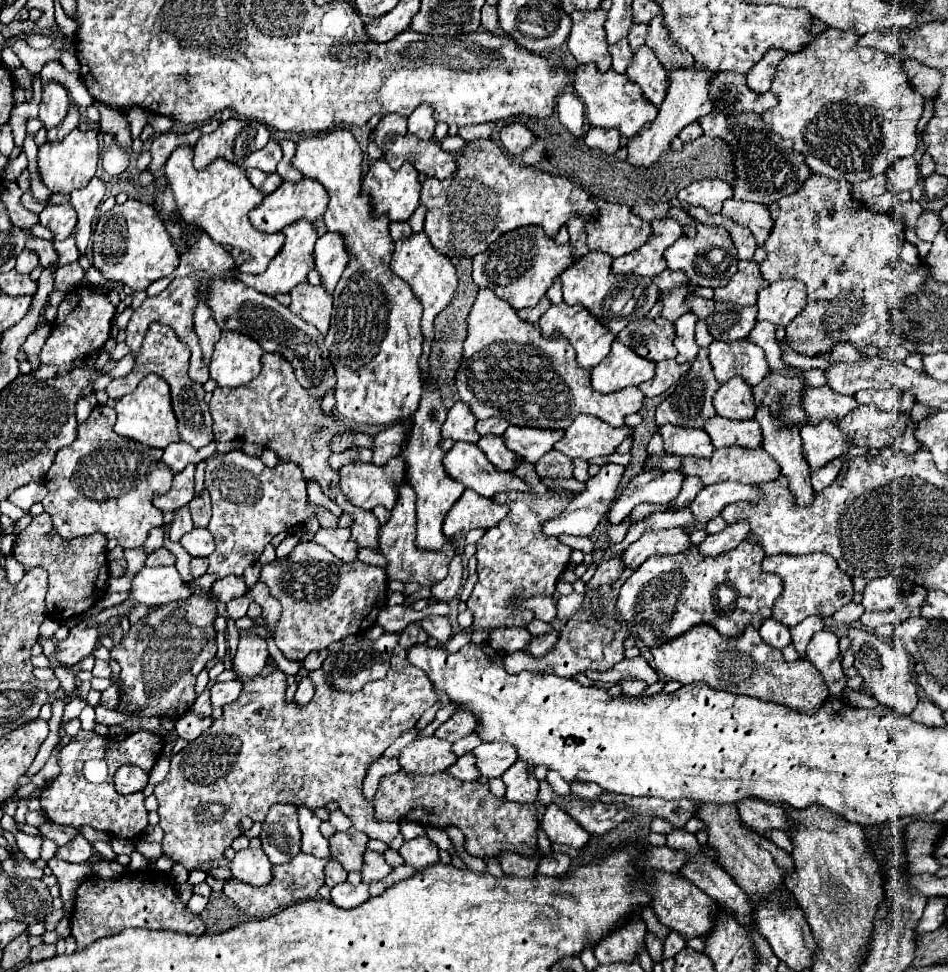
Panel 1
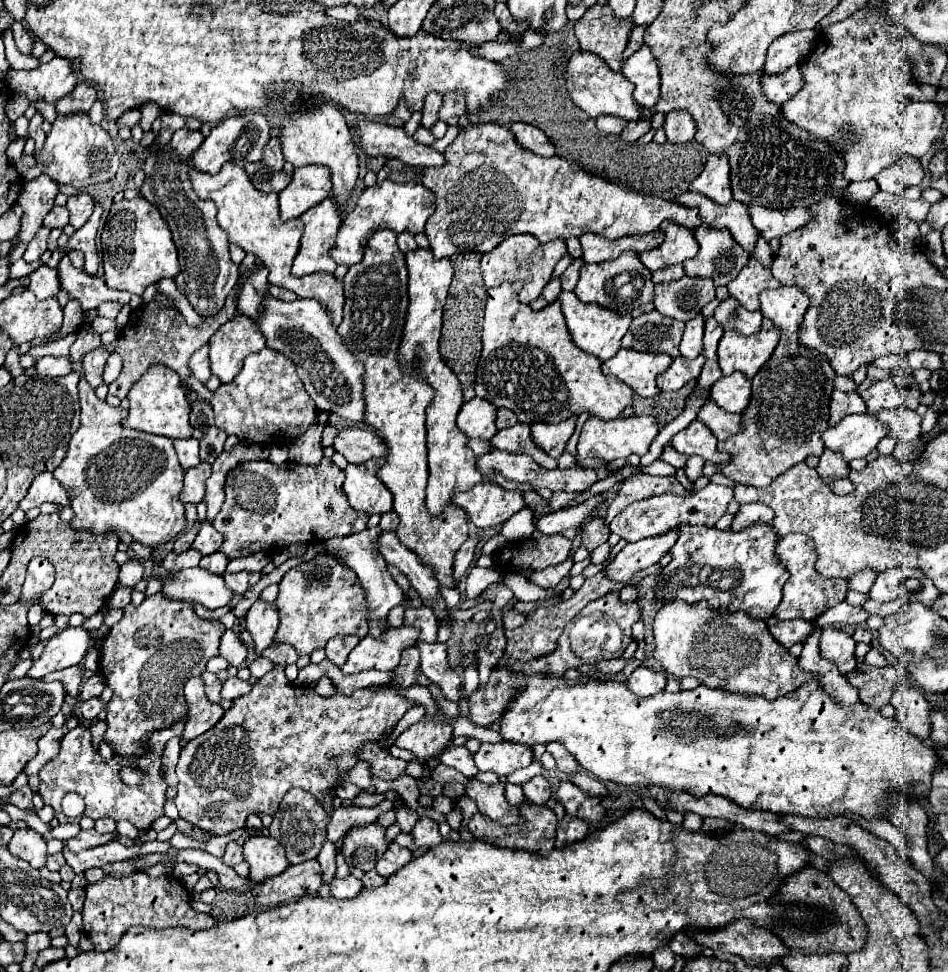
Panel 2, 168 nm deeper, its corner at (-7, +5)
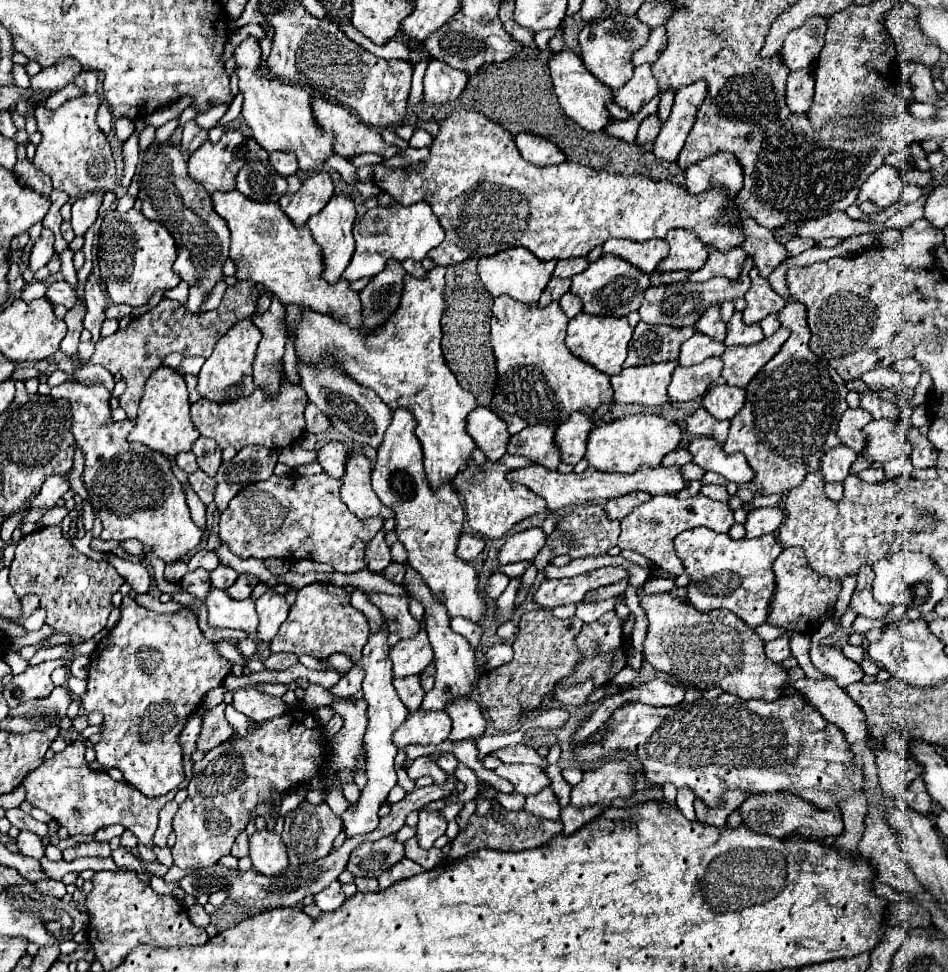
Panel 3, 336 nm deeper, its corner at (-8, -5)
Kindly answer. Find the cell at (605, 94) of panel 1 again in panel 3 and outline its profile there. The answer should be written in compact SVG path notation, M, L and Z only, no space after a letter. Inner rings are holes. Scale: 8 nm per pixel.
M573 51L555 53L549 59L549 71L551 71L551 79L553 79L553 87L555 87L559 105L577 125L581 125L585 131L601 131L611 123L611 115L609 115L607 107L613 103L615 91L611 87L607 87L605 83L601 83L599 79L595 79L595 75L591 75L591 71L587 71L587 67L583 65L583 59L579 55L575 55Z

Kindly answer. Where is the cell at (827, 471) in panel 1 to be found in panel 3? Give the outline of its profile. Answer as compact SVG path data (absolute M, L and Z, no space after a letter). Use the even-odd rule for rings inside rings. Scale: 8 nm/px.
M845 445L833 447L831 451L827 451L827 455L823 455L821 459L821 475L825 483L835 483L835 481L845 481L845 477L849 475L849 467L853 465L853 461L857 459L857 453Z

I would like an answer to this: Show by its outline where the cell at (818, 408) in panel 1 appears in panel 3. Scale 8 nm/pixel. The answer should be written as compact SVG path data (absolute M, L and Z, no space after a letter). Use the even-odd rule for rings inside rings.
M861 407L857 409L847 409L839 421L837 433L843 445L851 447L853 451L861 451L865 447L865 435L863 435L863 425L867 425L871 421L871 415L867 415L867 411L863 411Z

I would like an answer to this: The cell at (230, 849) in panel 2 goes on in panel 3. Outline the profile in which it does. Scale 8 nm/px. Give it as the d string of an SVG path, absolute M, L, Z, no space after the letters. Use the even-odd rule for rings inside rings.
M243 831L241 835L239 835L239 839L233 843L233 849L231 849L231 855L233 857L237 857L237 859L241 859L241 857L247 857L247 847L249 847L249 837L247 837L247 833Z

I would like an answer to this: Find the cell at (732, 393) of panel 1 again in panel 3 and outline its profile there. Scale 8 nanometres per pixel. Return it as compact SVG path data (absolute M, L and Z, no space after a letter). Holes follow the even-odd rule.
M717 385L703 397L703 407L715 419L733 419L743 409L745 389L731 385Z

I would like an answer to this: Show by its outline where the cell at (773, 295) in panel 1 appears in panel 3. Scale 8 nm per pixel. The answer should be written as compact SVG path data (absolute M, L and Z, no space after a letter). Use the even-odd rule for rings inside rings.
M787 303L779 313L777 313L781 327L789 329L791 335L783 343L781 351L765 363L765 367L755 375L755 379L747 385L747 401L745 407L731 419L729 435L723 445L723 451L727 455L733 453L743 453L747 457L749 467L755 471L755 477L749 483L741 483L737 495L747 503L753 497L759 495L781 495L787 493L789 489L797 487L807 473L819 469L819 459L833 447L837 447L841 441L835 435L837 423L847 409L845 395L849 393L843 379L839 379L837 371L831 369L825 361L815 357L809 349L809 327L807 327L807 311L801 303Z

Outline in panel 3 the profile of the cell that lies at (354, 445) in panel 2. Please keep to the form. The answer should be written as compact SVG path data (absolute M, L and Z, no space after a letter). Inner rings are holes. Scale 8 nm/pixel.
M331 441L327 445L323 445L319 449L319 463L321 467L325 469L327 475L335 477L335 479L341 479L343 473L345 473L345 465L347 465L347 459L351 455L351 447L347 443L341 443L341 441Z

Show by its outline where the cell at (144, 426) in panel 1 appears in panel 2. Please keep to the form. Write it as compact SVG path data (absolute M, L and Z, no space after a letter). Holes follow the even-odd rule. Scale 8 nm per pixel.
M152 365L140 377L140 381L130 389L128 399L130 399L130 409L128 417L124 419L124 427L152 435L164 435L170 439L192 437L192 425L188 419L190 403L186 401L186 389L182 387L182 379L178 377L176 371L164 365Z

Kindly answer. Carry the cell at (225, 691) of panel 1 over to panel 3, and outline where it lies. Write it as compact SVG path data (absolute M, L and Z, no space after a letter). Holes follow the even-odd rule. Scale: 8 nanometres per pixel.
M243 687L233 691L233 703L237 711L245 713L251 721L265 721L275 715L283 715L287 711L287 705L279 697L265 695L257 691L255 687Z

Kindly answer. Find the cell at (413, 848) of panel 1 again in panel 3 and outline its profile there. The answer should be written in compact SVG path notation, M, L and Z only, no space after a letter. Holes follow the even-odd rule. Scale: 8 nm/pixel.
M421 811L419 813L419 825L417 825L417 841L421 849L431 849L435 839L441 837L447 829L447 823L443 817L439 817L435 811Z

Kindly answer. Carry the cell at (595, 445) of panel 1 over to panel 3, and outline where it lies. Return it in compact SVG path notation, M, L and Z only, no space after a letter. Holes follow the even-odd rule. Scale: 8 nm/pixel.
M631 415L603 423L589 433L585 459L599 471L639 471L641 467L657 467L661 459L673 451L681 441L681 429L659 415Z

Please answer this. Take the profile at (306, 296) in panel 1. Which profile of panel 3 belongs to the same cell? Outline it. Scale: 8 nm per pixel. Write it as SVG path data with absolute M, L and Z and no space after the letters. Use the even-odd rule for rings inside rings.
M237 189L217 191L211 195L215 211L227 221L231 231L231 249L229 257L237 265L237 279L249 279L257 285L263 285L267 291L273 291L283 305L299 305L311 311L331 315L339 323L345 323L353 329L359 327L359 297L349 289L345 279L339 279L335 285L329 285L321 279L321 249L313 241L309 229L295 227L289 217L279 209L277 203L259 203L247 199Z

